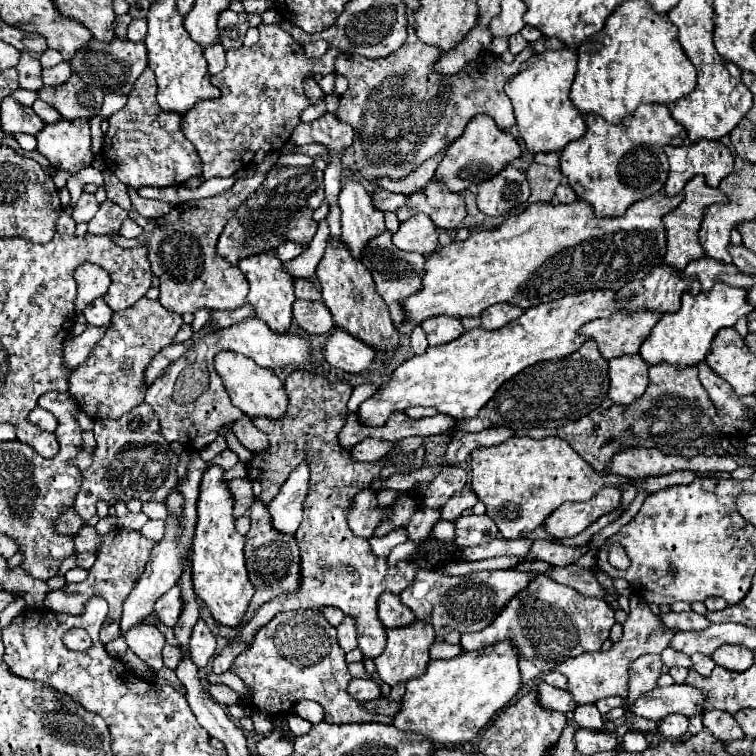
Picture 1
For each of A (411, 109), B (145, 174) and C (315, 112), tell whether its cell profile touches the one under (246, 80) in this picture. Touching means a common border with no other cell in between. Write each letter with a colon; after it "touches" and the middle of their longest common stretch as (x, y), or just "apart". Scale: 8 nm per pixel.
A: touches (335, 62)
B: touches (192, 144)
C: touches (302, 112)

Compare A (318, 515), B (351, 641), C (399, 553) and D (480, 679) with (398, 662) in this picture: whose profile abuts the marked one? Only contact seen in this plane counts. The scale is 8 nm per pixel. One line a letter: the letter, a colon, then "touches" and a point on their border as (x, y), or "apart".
A: touches (385, 644)
B: apart
C: apart
D: touches (421, 674)

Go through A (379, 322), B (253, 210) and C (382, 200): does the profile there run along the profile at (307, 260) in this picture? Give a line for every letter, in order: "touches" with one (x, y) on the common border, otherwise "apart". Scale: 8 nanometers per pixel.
A: touches (321, 256)
B: touches (314, 235)
C: apart

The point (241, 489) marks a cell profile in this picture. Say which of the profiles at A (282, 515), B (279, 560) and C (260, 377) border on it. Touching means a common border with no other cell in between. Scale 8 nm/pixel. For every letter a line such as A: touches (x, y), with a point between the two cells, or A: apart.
A: apart
B: touches (250, 507)
C: apart

